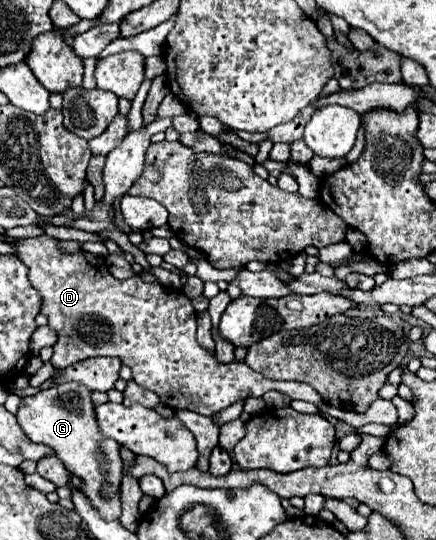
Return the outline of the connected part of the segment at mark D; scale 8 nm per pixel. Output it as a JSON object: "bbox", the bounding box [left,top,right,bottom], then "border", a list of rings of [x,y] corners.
{"bbox":[18,236,324,416],"border":[[[40,236],[26,238],[18,242],[18,258],[30,268],[30,282],[42,294],[44,304],[42,312],[48,316],[50,328],[58,332],[58,342],[54,344],[52,366],[68,368],[74,362],[92,358],[92,356],[116,356],[122,364],[132,368],[136,382],[152,390],[160,396],[160,402],[172,410],[190,410],[202,416],[214,416],[234,404],[240,398],[248,396],[264,396],[270,390],[280,390],[294,400],[306,400],[320,406],[324,400],[320,394],[302,382],[276,382],[258,372],[254,372],[248,364],[222,364],[208,350],[204,350],[196,340],[196,310],[190,298],[182,290],[166,288],[160,284],[144,282],[140,276],[132,276],[128,280],[118,280],[108,272],[106,262],[100,256],[90,252],[78,254],[62,254],[56,248],[56,238]]]}

